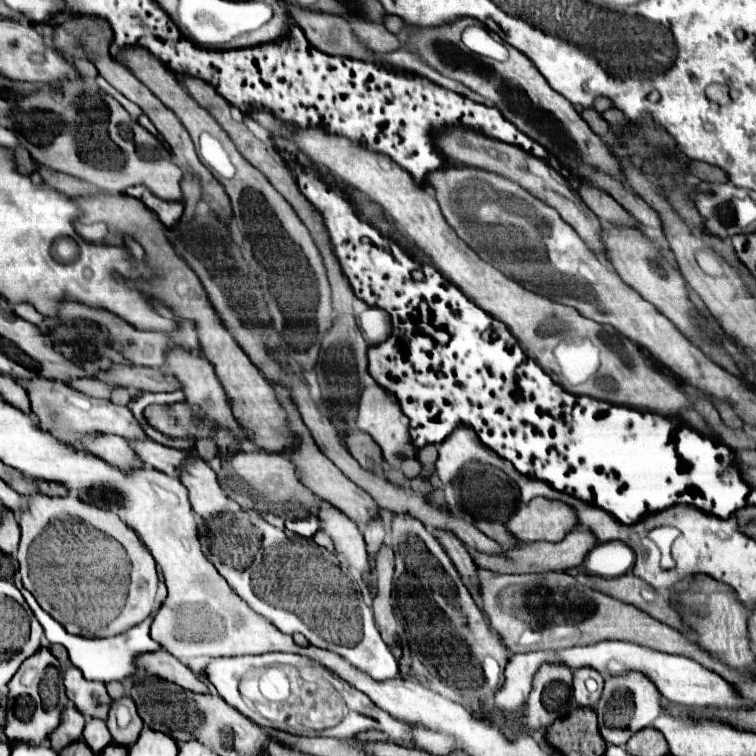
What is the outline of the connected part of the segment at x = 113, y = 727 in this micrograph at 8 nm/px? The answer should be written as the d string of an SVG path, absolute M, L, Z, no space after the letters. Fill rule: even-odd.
M123 697L123 699L119 699L119 701L111 707L109 719L107 719L107 727L109 727L109 731L111 731L113 743L123 745L123 747L131 747L131 745L135 743L135 739L139 737L139 733L141 733L141 729L143 729L143 721L141 721L141 717L137 715L135 703L133 703L131 697ZM119 705L125 705L125 707L129 709L131 721L129 721L127 727L119 727L119 723L117 723L117 707L119 707Z

